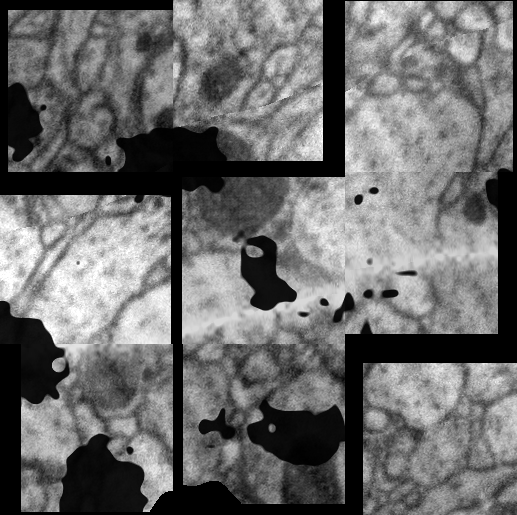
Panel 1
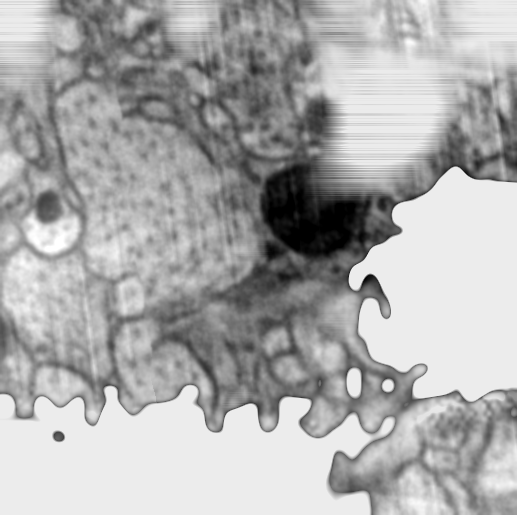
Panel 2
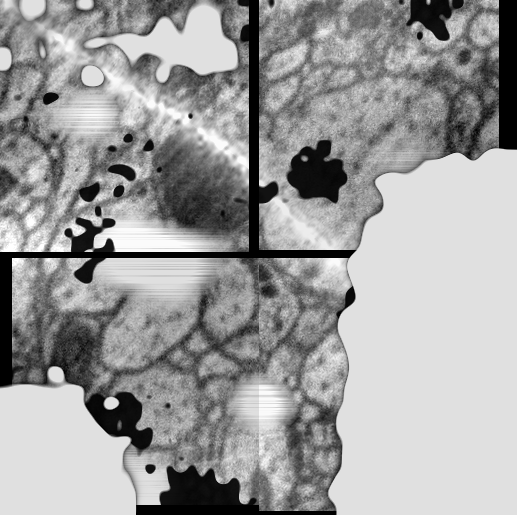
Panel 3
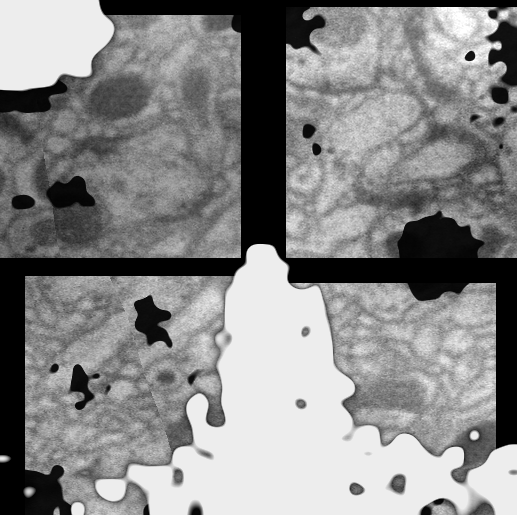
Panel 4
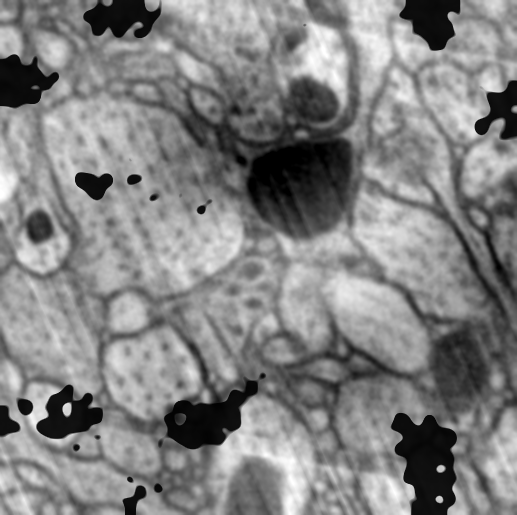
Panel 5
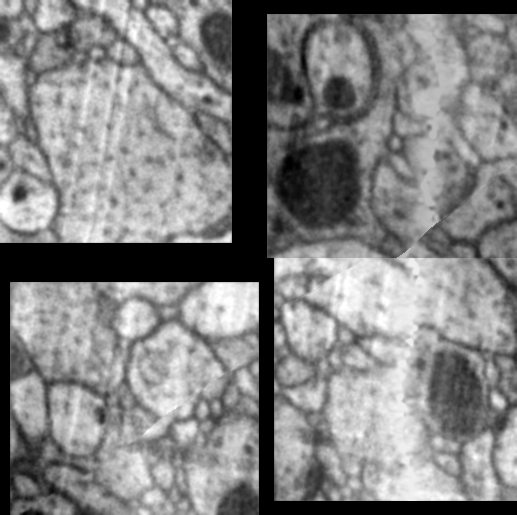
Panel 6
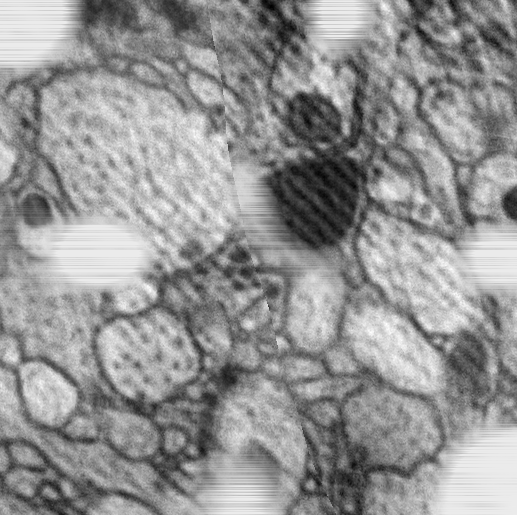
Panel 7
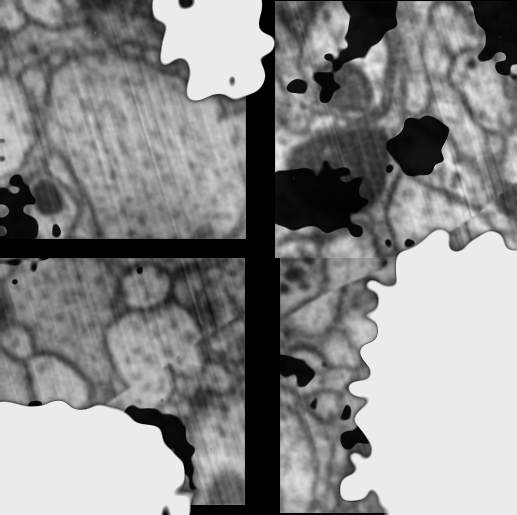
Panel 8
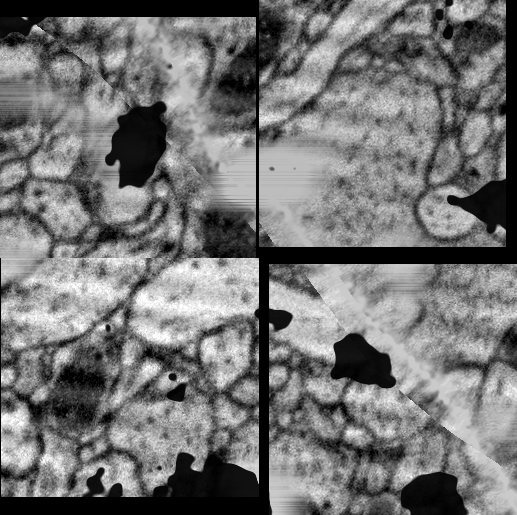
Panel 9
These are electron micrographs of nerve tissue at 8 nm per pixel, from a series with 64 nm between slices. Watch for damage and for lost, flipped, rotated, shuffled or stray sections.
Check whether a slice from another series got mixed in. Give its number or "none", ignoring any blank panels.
4

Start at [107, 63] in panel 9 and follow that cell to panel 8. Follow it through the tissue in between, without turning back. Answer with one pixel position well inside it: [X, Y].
[448, 19]

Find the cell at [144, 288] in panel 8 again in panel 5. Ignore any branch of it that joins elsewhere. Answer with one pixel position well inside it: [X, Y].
[129, 313]

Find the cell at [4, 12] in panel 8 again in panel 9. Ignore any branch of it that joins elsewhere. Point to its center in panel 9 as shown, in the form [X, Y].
[465, 1]

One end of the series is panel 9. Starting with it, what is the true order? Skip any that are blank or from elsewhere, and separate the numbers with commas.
9, 6, 1, 2, 5, 3, 7, 8

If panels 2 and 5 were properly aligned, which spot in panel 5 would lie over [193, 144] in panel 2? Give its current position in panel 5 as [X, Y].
[180, 127]

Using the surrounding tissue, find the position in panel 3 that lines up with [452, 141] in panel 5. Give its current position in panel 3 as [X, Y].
[61, 140]

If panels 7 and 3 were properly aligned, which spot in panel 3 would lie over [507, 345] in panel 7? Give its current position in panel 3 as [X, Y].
[33, 322]

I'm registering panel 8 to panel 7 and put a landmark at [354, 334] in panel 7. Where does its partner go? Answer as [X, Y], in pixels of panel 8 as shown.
[351, 327]

